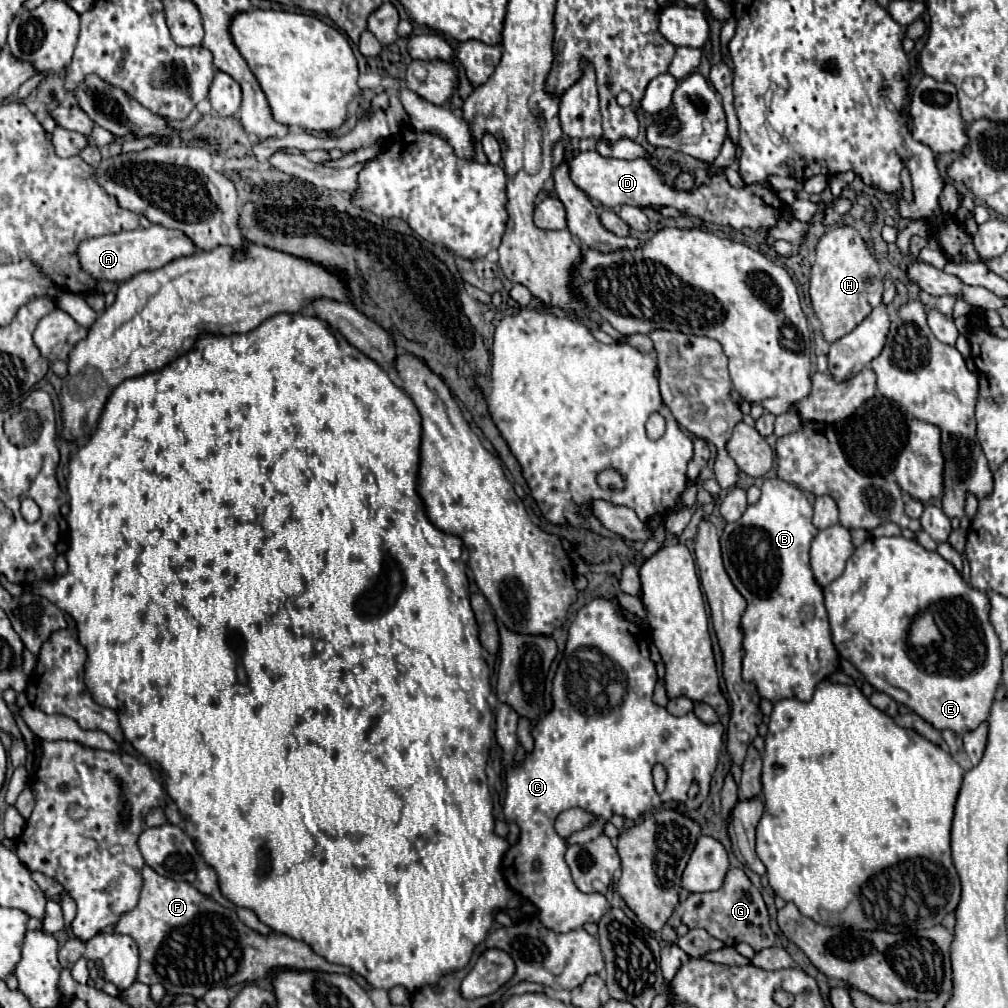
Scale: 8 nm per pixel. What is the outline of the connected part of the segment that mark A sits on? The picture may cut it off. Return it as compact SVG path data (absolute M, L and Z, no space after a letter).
M157 224L149 228L137 228L137 230L111 234L111 236L91 238L81 242L77 248L83 270L97 280L109 280L109 282L115 282L115 280L125 282L139 272L157 270L171 260L177 260L181 256L191 256L195 252L197 252L197 246L193 246L193 240L187 234L181 234L181 230L171 230Z

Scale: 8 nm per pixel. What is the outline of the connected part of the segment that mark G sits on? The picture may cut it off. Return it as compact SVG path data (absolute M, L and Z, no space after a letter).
M731 868L725 876L725 884L717 892L705 894L689 894L689 898L677 908L683 924L689 928L703 928L717 940L725 942L725 946L733 946L737 942L747 942L755 952L763 948L775 946L775 932L769 922L767 906L761 898L761 892L751 884L747 874L741 868Z

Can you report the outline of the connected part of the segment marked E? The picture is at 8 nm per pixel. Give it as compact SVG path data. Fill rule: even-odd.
M869 536L863 546L855 548L853 556L847 560L843 574L823 590L823 596L837 652L847 658L875 690L907 706L911 712L925 718L925 722L937 726L937 730L953 730L957 736L975 730L983 720L987 720L1001 678L1003 652L999 648L999 638L993 630L993 624L989 622L989 596L969 586L951 562L947 562L937 552L925 550L915 540L907 540L903 536ZM927 608L933 608L935 622L941 632L959 632L959 638L951 638L951 644L955 644L955 648L967 648L967 660L965 654L961 656L963 660L955 660L955 666L951 664L951 670L957 672L951 676L931 676L921 672L903 648L903 638L907 636L911 620Z

